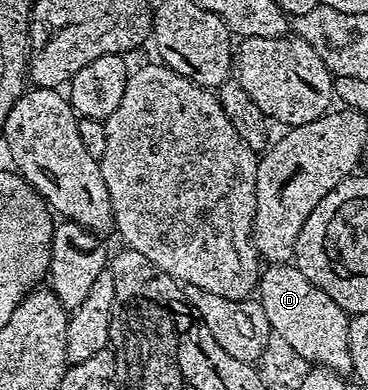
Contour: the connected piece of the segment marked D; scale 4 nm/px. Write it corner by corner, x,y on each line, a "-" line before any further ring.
267,266
262,269
257,285
257,299
265,310
265,318
269,318
271,331
289,344
303,360
320,368
330,368
332,372
347,374
351,372
351,355
347,341
348,313
322,292
294,266

